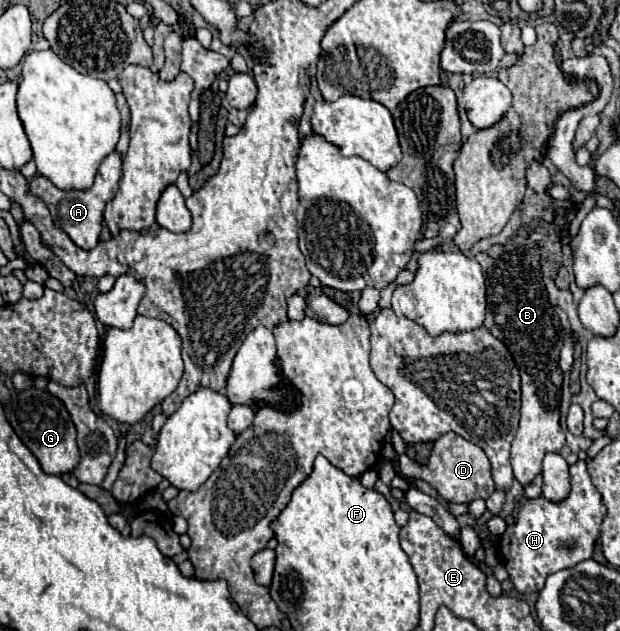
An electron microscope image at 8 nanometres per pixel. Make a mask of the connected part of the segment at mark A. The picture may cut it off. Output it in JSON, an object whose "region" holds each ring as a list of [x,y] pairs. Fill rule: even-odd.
{"region":[[[111,152],[99,166],[97,170],[97,178],[95,184],[89,190],[77,192],[77,190],[59,190],[55,188],[47,178],[43,178],[41,174],[35,174],[29,180],[29,192],[35,194],[37,198],[41,198],[53,218],[53,224],[63,230],[79,248],[83,250],[91,250],[99,244],[99,234],[103,228],[103,210],[105,204],[115,196],[117,188],[119,188],[119,178],[121,178],[121,156],[117,152]]]}

